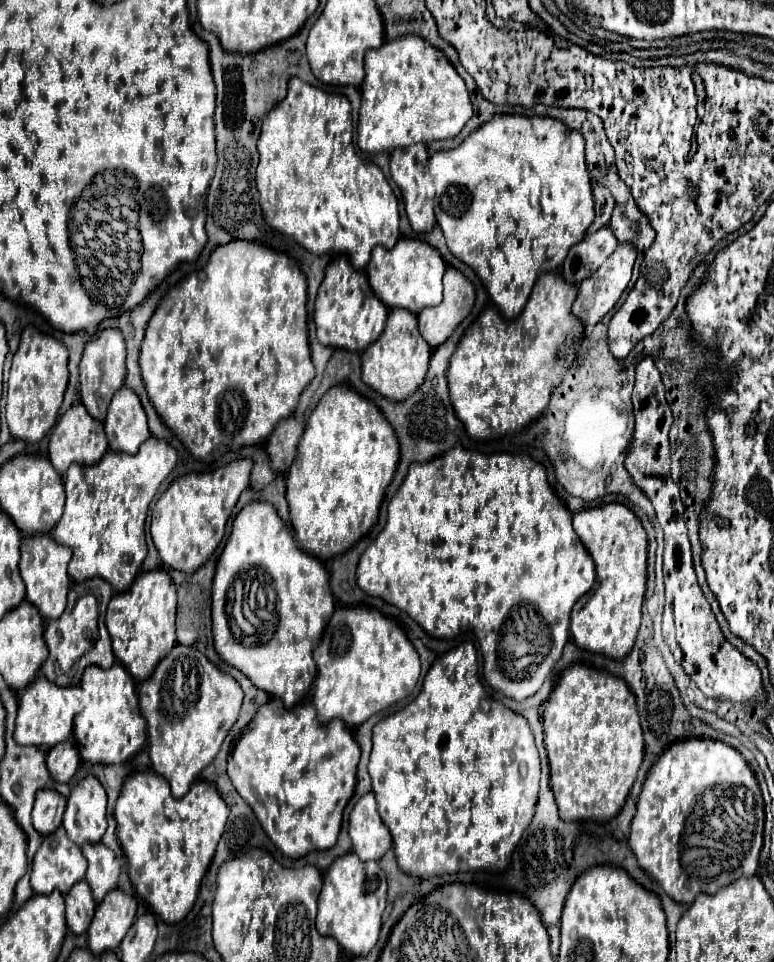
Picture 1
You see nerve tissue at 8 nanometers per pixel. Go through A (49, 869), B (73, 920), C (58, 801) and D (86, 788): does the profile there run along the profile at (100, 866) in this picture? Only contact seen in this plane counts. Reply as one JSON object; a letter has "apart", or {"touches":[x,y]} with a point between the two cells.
{"A":{"touches":[86,861]},"B":{"touches":[91,891]},"C":"apart","D":{"touches":[90,843]}}

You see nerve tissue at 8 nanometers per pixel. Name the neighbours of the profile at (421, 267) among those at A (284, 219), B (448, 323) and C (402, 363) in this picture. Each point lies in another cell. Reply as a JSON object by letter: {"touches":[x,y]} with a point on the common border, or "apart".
{"A":{"touches":[383,247]},"B":{"touches":[442,292]},"C":{"touches":[404,310]}}

